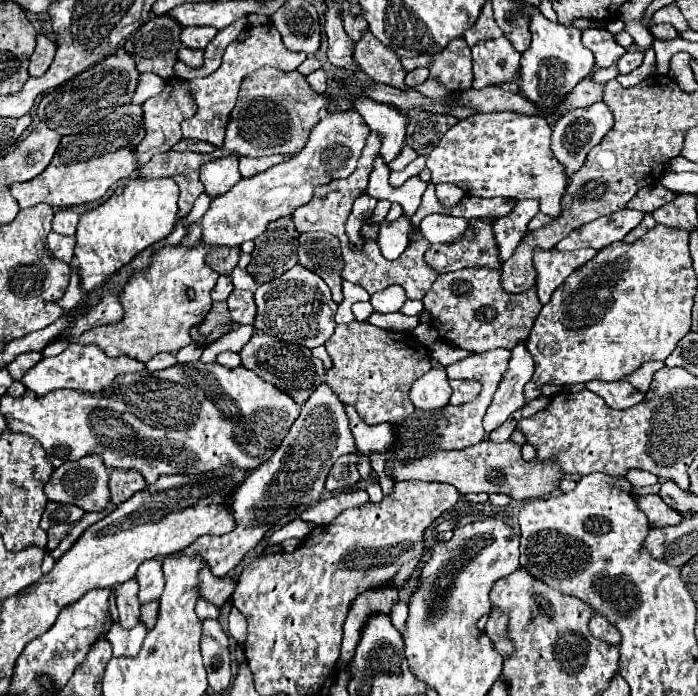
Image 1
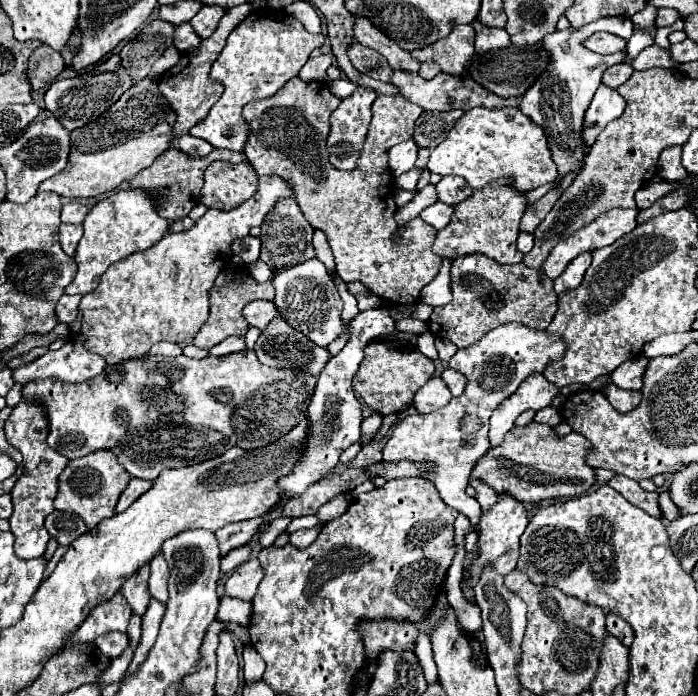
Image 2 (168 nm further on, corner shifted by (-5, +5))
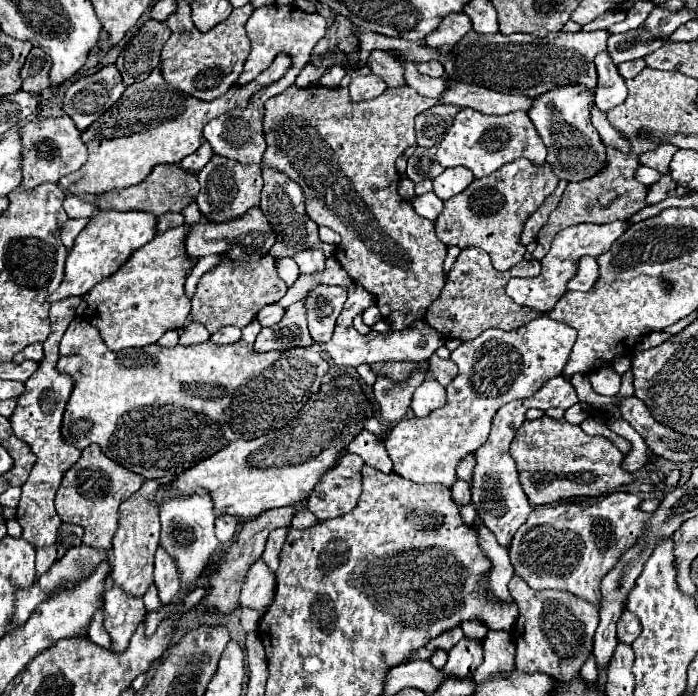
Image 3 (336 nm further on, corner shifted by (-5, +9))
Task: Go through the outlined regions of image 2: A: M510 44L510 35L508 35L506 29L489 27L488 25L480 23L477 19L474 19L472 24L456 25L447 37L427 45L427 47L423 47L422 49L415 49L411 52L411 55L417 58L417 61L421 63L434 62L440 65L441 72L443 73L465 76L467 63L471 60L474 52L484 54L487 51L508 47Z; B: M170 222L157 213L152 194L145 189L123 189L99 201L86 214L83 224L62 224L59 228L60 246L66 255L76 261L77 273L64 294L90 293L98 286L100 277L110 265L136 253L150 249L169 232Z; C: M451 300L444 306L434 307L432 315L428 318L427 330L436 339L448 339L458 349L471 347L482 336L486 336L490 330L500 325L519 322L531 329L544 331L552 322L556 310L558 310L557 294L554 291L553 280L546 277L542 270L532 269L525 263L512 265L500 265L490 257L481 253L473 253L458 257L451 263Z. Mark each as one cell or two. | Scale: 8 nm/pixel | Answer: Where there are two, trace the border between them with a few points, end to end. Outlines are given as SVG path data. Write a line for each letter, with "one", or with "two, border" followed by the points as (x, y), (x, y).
A: two, border (472, 24), (474, 38), (475, 51)
B: two, border (83, 224), (83, 232), (77, 242), (73, 256)
C: one

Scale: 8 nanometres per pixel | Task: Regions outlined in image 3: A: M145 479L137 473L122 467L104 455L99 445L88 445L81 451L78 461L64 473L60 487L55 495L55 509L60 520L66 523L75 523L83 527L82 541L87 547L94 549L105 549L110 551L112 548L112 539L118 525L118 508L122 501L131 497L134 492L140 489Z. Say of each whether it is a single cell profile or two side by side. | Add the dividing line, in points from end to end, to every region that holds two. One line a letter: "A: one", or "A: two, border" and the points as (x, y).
A: one

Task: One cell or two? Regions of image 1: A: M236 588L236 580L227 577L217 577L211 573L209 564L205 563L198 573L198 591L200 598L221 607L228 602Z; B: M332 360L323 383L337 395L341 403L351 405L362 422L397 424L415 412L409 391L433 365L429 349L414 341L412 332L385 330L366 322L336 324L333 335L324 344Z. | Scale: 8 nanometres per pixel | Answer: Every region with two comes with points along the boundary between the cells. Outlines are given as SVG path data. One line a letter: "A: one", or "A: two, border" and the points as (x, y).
A: one
B: one

